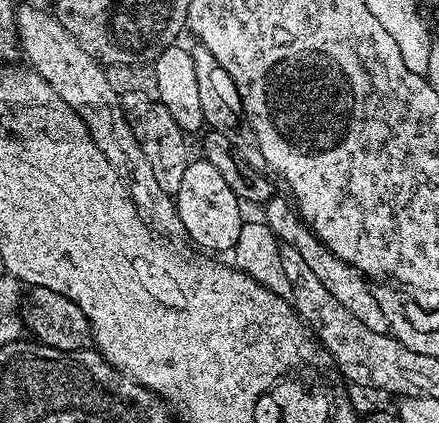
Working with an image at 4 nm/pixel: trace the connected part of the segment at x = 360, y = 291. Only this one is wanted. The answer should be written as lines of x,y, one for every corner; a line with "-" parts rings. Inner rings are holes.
273,197
263,204
262,211
264,211
264,215
262,215
262,222
276,234
276,238
281,243
298,249
298,254
306,261
307,267
311,268
315,276
322,281
322,284
326,285
326,289
331,292
331,295
339,304
354,313
354,317
358,321
362,321
367,328
376,333
389,334
386,313
382,313
382,305
378,305
378,297
373,284
368,284
371,282
365,278
362,272
356,267
351,267
346,261
339,259
326,244
322,243
320,238
309,229
308,224
301,219
299,212
289,203
289,200
285,199

